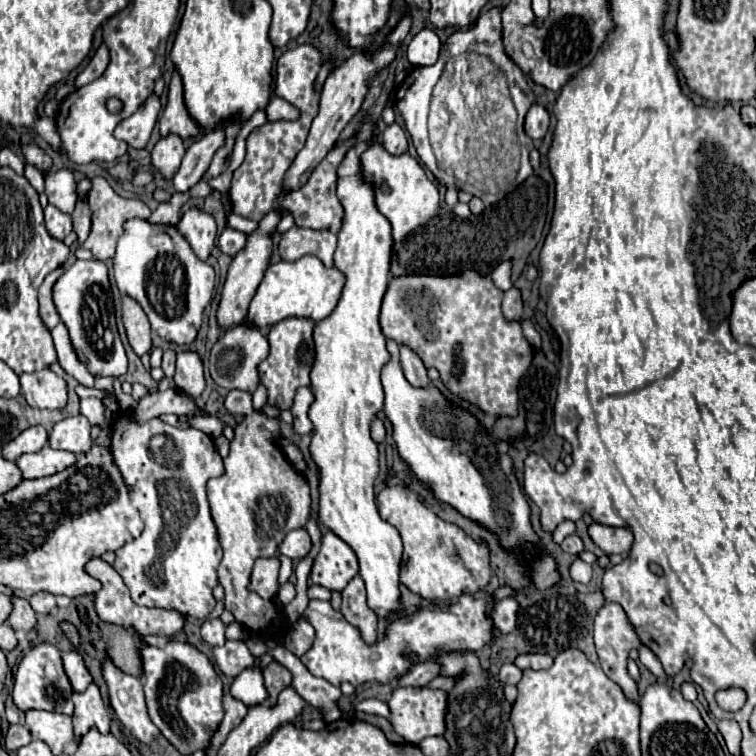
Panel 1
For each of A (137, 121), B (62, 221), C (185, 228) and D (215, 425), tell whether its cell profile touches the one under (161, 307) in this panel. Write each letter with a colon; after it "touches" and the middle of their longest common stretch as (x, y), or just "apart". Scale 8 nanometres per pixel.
A: apart
B: apart
C: touches (189, 244)
D: apart

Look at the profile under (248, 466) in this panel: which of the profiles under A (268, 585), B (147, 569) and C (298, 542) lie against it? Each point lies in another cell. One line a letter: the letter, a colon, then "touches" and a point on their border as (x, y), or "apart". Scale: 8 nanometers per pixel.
A: touches (249, 579)
B: touches (214, 520)
C: touches (286, 535)

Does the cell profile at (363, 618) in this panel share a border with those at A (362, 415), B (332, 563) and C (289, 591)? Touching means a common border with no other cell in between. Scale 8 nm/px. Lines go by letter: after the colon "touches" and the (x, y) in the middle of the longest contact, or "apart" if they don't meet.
A: touches (366, 595)
B: touches (349, 581)
C: apart

